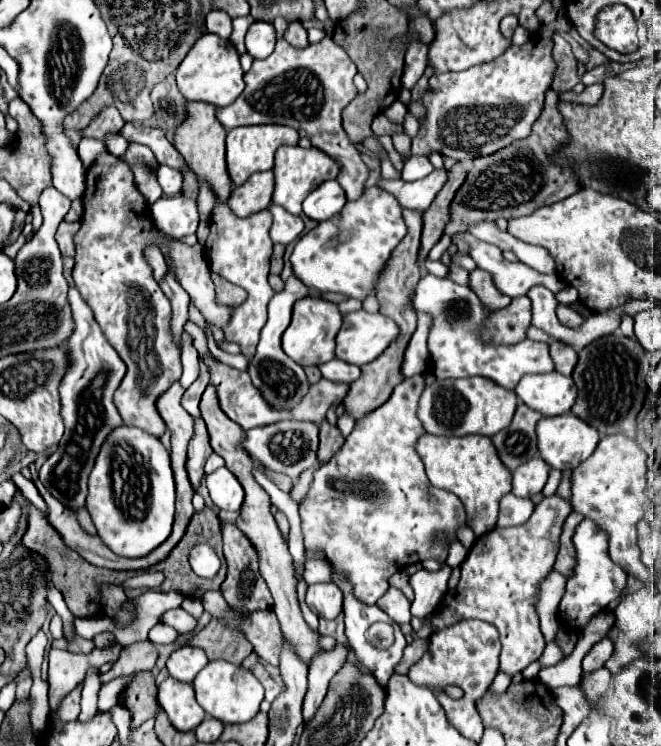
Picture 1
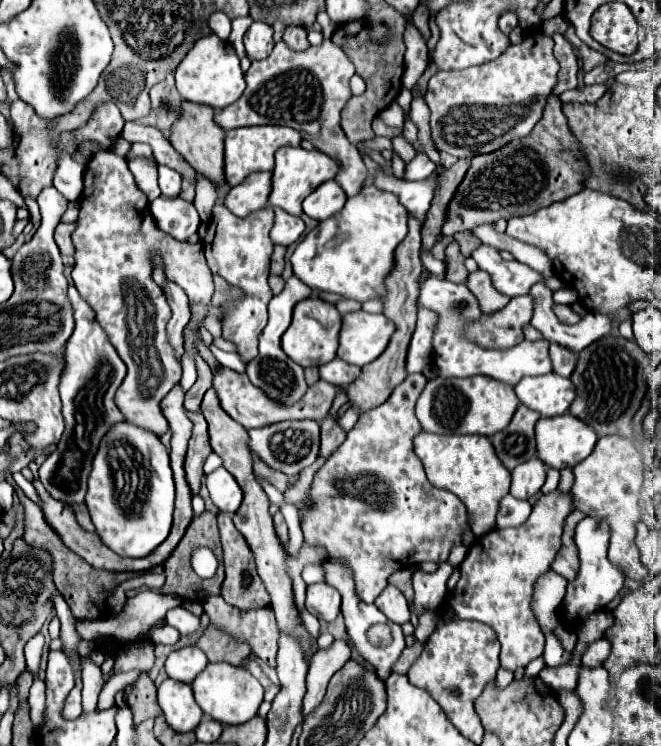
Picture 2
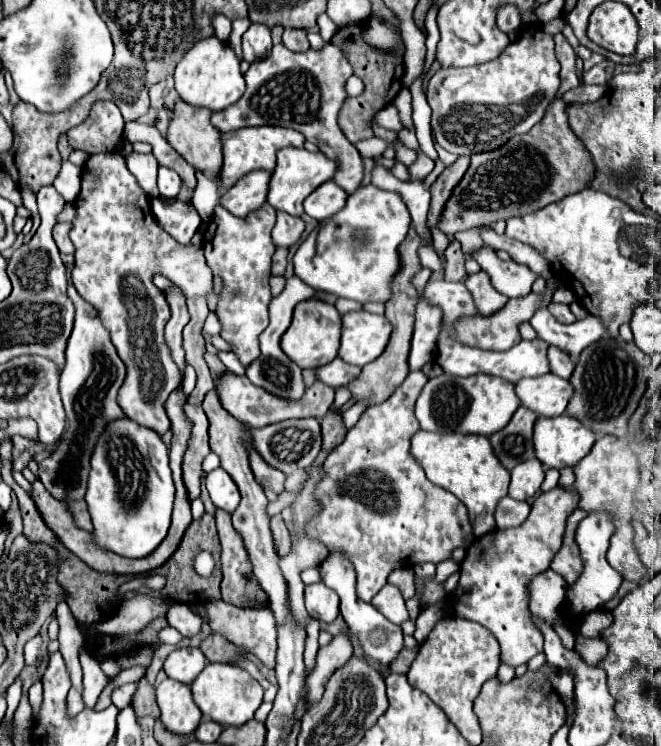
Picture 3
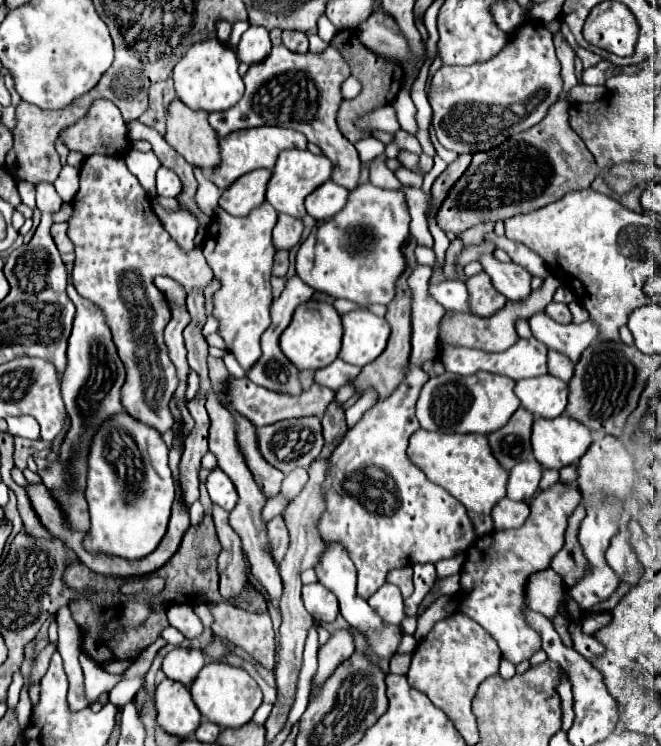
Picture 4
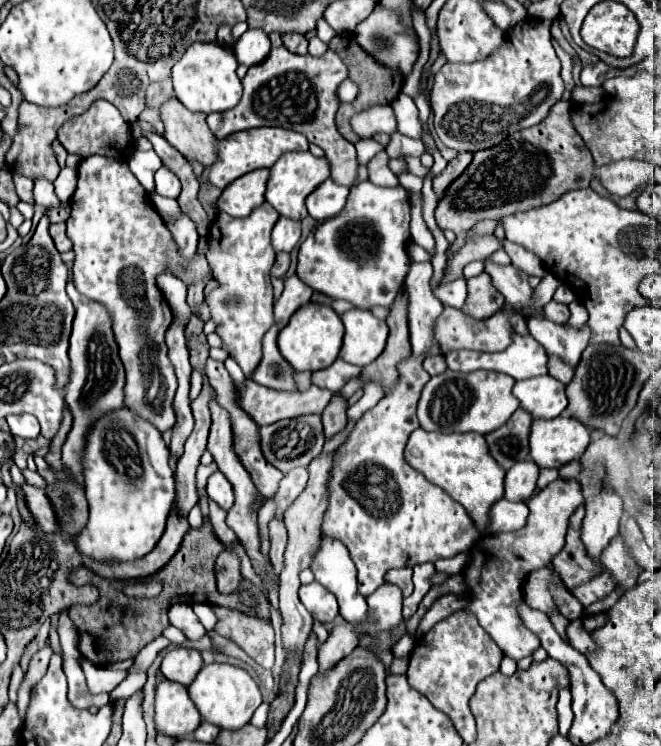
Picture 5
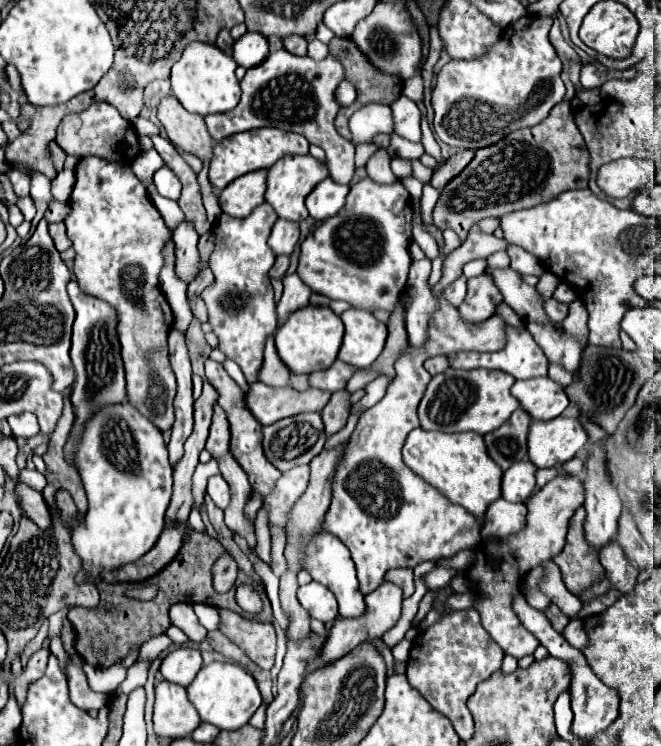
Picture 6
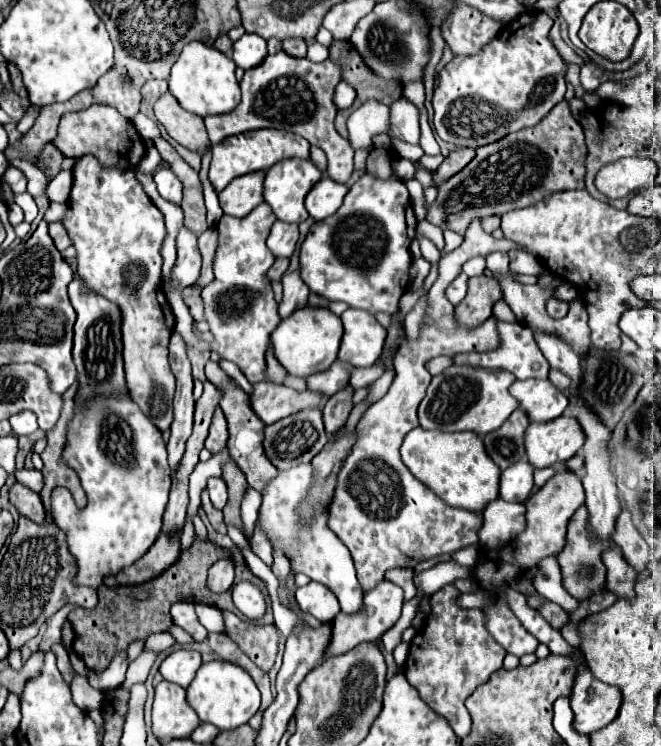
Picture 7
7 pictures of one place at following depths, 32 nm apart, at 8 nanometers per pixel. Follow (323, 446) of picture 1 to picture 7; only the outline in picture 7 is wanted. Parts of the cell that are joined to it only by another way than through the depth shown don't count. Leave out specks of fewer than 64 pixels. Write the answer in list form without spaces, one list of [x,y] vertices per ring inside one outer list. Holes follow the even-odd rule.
[[[346,386],[344,390],[340,390],[336,396],[332,396],[326,402],[322,412],[324,412],[324,426],[326,426],[328,436],[332,436],[340,426],[346,424],[348,414],[350,414],[350,410],[354,406],[352,394],[354,394],[354,390],[350,386]]]

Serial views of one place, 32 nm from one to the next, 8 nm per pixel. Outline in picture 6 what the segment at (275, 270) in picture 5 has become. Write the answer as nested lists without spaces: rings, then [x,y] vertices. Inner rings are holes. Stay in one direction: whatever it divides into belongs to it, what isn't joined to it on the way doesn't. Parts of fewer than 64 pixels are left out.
[[[278,256],[276,262],[274,262],[274,268],[268,272],[270,278],[282,278],[288,270],[288,264],[290,264],[290,258],[288,256]]]

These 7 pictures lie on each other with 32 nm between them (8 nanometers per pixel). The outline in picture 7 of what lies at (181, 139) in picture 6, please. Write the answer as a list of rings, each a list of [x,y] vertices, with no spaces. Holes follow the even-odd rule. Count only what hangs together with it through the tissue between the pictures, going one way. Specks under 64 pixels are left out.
[[[164,92],[156,100],[154,114],[174,142],[182,144],[192,152],[198,152],[200,156],[208,150],[210,140],[204,128],[204,120],[180,108],[180,104],[176,104],[176,98],[170,92]]]

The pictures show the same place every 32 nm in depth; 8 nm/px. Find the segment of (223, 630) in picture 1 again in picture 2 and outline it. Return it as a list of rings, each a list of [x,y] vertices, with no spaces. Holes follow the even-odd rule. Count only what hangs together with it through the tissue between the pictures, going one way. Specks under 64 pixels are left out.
[[[208,628],[202,634],[202,638],[198,640],[198,648],[210,662],[228,662],[234,666],[238,666],[250,654],[248,644],[236,644],[232,638],[228,638],[228,634],[216,628]]]

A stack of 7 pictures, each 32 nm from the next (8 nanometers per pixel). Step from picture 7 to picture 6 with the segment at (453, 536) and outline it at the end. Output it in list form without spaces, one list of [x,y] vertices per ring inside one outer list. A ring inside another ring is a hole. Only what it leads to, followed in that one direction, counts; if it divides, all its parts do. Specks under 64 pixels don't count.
[[[474,224],[460,248],[444,256],[442,278],[432,286],[432,296],[438,302],[438,310],[428,322],[428,340],[416,348],[408,344],[404,354],[396,360],[396,378],[388,386],[386,396],[368,408],[356,430],[350,436],[350,444],[338,464],[334,476],[332,504],[326,512],[326,528],[338,536],[350,550],[358,570],[360,592],[368,594],[384,582],[384,574],[390,568],[414,568],[424,560],[450,558],[458,550],[472,548],[480,542],[480,520],[456,504],[448,504],[436,488],[418,480],[418,476],[402,462],[400,448],[410,430],[418,428],[416,408],[430,382],[430,374],[424,368],[424,360],[438,354],[456,354],[466,350],[496,352],[504,348],[504,320],[490,316],[480,324],[468,324],[460,320],[458,310],[444,300],[442,290],[462,274],[462,266],[474,258],[488,258],[496,250],[506,250],[508,240],[498,240],[492,234],[484,234]]]

